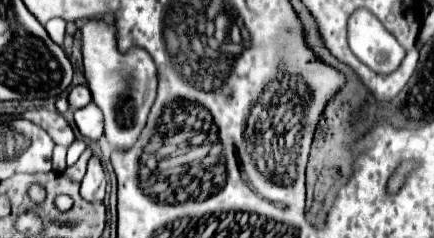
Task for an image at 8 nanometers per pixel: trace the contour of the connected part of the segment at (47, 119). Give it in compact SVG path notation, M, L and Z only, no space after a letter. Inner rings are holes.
M35 108L35 110L29 110L29 112L21 114L21 118L31 120L33 124L39 124L43 130L47 130L55 144L69 146L75 140L75 134L73 134L71 126L67 124L67 120L57 110L51 112L47 108Z

